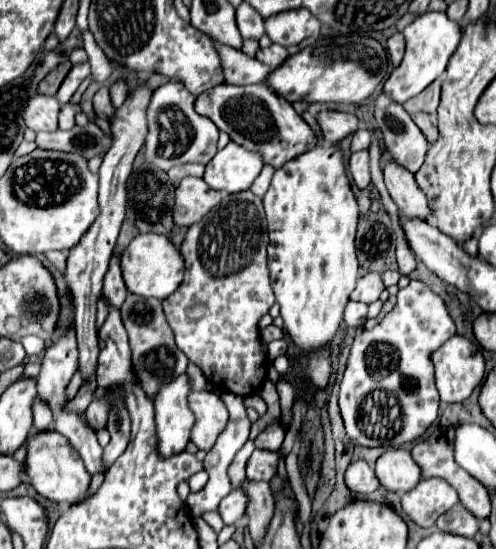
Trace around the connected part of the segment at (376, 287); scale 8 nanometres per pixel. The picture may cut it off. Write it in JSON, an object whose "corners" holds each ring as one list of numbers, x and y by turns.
{"corners":[[369,272,365,274,363,278,357,280,357,288,353,290,351,294,351,300,357,300,357,302,365,302,365,304,371,304,379,298,379,294,385,290,383,282,381,282,381,274,377,272]]}

